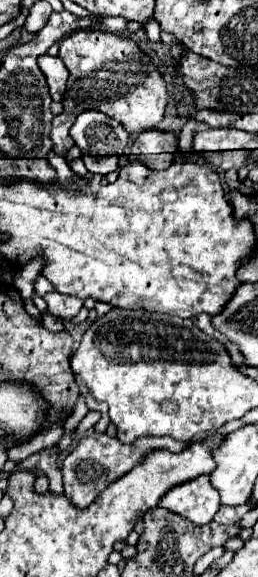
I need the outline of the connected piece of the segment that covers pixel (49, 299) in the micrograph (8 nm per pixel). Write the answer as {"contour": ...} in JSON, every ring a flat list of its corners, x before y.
{"contour":[[48,293,46,297,46,303,48,303,48,311,54,315,54,317,62,317,64,321,70,321,76,317,76,313,84,306,84,300,80,297,74,297,74,295,62,295,62,293]]}

